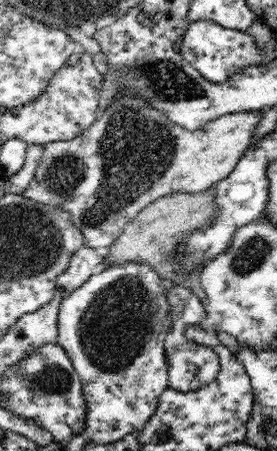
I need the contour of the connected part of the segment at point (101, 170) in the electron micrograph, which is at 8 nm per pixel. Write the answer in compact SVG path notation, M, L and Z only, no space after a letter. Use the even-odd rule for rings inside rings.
M135 96L119 97L111 106L102 111L99 118L87 130L84 130L79 136L68 141L50 142L43 146L42 157L40 163L36 167L36 171L26 190L21 194L23 197L40 202L47 206L54 206L59 210L65 210L70 214L70 219L82 233L87 247L94 248L98 251L105 251L113 244L113 241L118 238L119 233L124 229L124 226L134 219L147 205L151 205L155 200L166 197L167 194L183 193L183 194L197 194L205 192L212 185L218 183L220 180L227 178L228 174L236 167L239 159L244 153L249 150L251 146L251 137L253 136L256 124L260 119L260 111L235 113L230 115L223 115L215 120L209 120L203 128L199 130L187 130L182 126L176 125L174 122L168 120L163 112L158 109L153 109L149 102L142 98Z

